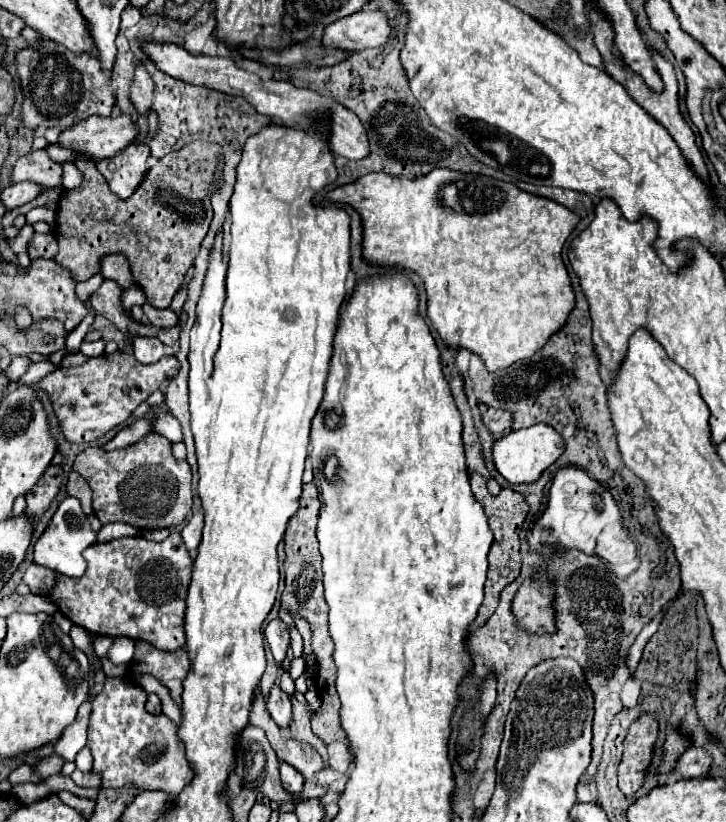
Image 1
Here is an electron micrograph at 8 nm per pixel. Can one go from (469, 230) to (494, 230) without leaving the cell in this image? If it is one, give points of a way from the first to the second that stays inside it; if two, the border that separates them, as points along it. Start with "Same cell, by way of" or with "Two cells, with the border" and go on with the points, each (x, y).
Same cell, by way of (482, 234)

